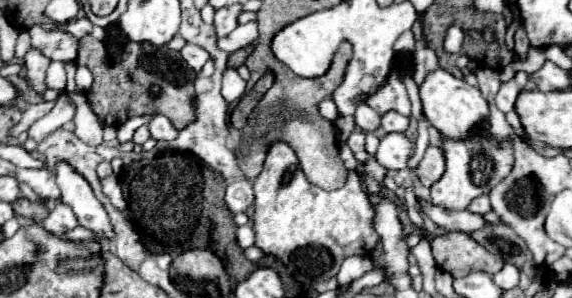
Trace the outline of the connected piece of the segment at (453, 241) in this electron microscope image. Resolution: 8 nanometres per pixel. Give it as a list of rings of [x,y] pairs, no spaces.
[[[445,233],[433,237],[431,253],[437,265],[455,279],[465,277],[471,271],[497,273],[505,265],[499,255],[493,255],[485,247],[477,245],[477,241],[473,241],[467,233]]]

